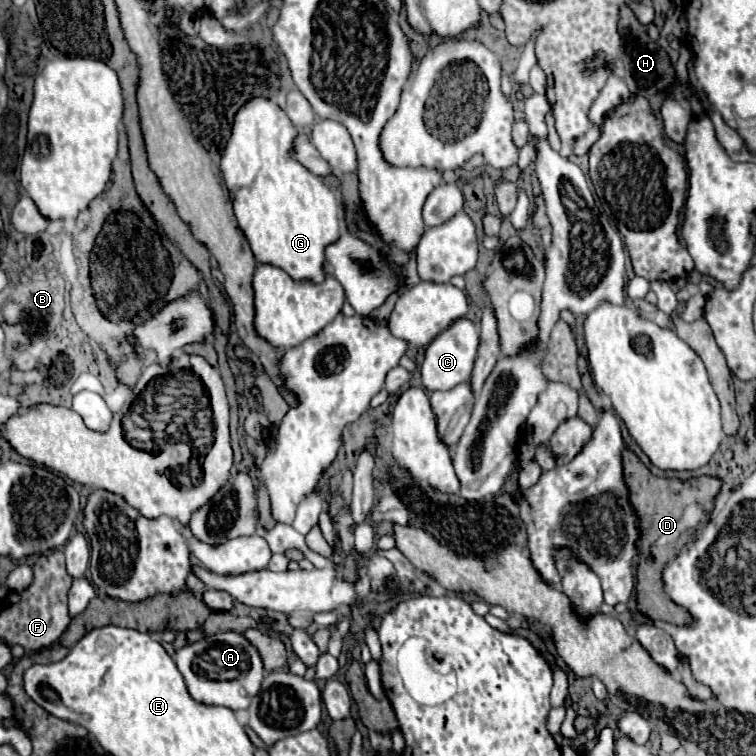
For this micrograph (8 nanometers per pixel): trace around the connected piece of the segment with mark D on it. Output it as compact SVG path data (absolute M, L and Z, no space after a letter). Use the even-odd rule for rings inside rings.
M623 448L623 476L629 488L629 498L635 514L639 514L639 546L637 546L637 610L651 620L665 620L671 624L689 624L691 616L687 610L677 606L663 592L661 572L667 562L671 562L685 542L691 542L703 524L709 520L709 512L713 510L713 500L719 492L721 482L717 478L701 476L687 482L679 482L675 478L655 478L641 464L641 460L627 448ZM669 486L671 486L671 502L669 502Z

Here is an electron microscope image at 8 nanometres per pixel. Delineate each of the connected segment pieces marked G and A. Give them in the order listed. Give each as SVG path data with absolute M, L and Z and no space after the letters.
M253 98L235 116L231 140L225 146L221 158L221 172L233 200L239 228L243 230L255 260L285 270L293 280L309 280L317 284L325 280L325 248L335 244L341 236L341 202L339 196L319 176L311 174L305 166L293 160L291 148L295 136L295 126L277 104L267 98Z
M221 632L203 638L195 644L187 644L175 652L175 664L187 684L187 692L193 700L213 706L225 706L231 710L243 710L251 704L251 698L259 692L263 680L263 662L257 650L237 632Z

